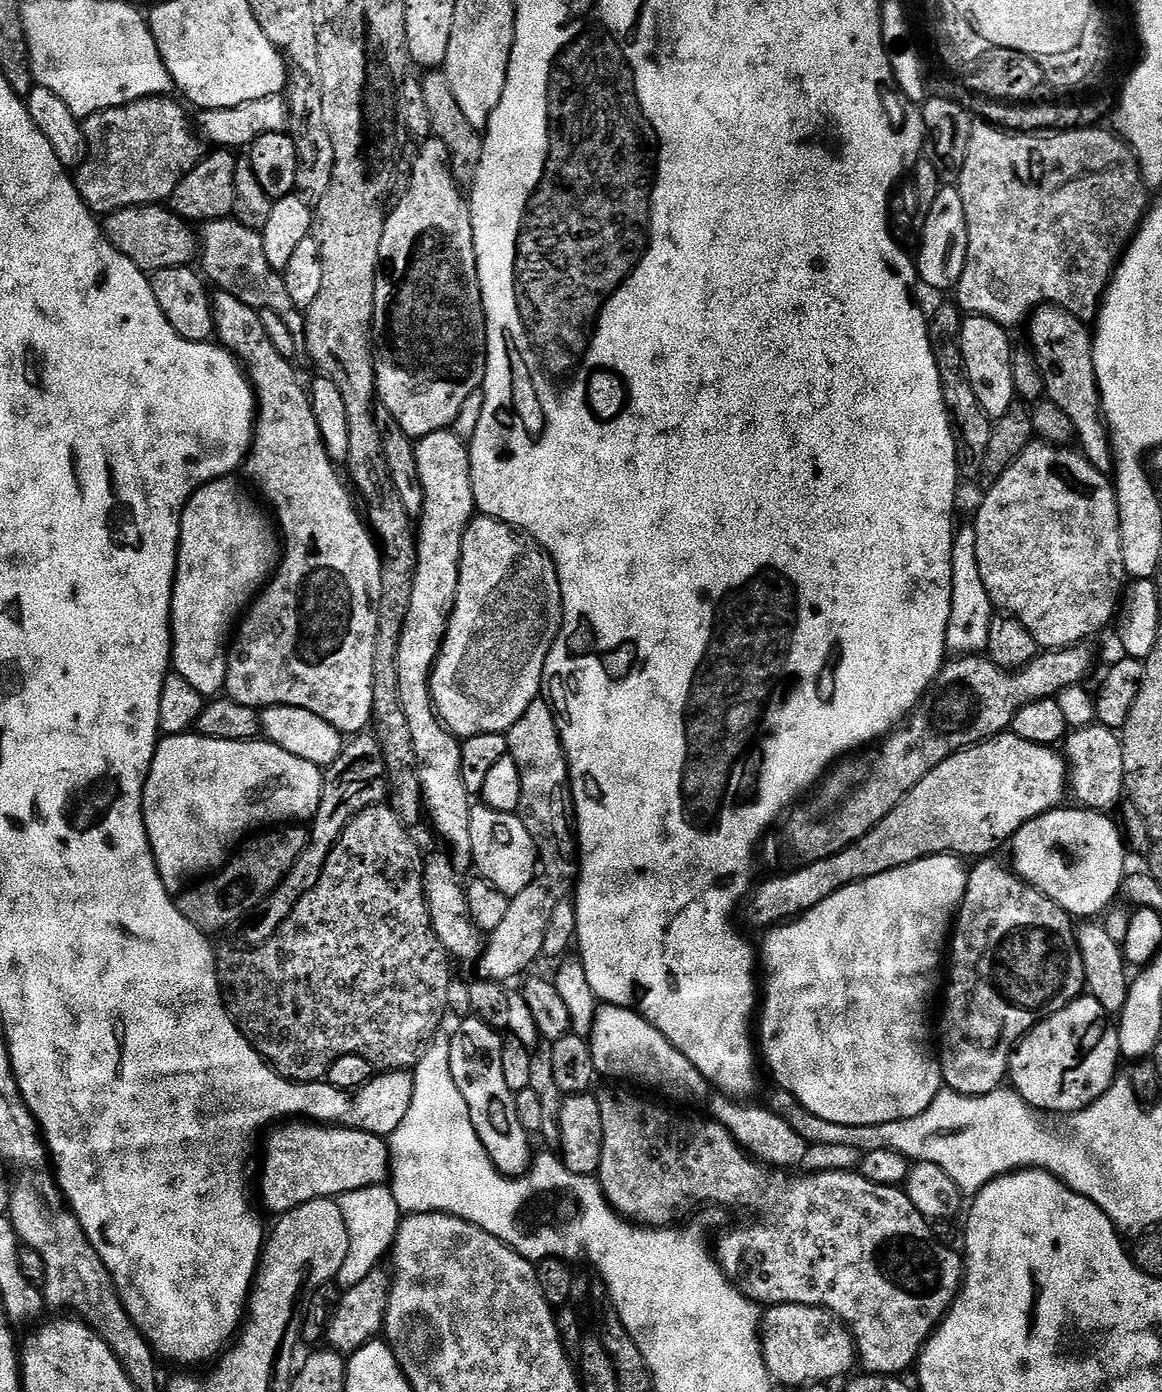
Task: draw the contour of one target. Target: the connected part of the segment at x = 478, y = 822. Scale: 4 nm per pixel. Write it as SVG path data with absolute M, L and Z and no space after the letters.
M480 802L470 814L470 846L472 847L472 863L475 871L502 894L509 898L517 896L538 875L538 853L536 843L515 812L494 810Z

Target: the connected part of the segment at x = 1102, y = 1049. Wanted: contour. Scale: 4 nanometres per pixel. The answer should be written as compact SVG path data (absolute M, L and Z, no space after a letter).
M1081 995L1080 999L1075 1000L1073 1004L1067 1004L1065 1008L1058 1010L1058 1014L1047 1016L1046 1019L1035 1024L1021 1038L1012 1053L1011 1087L1032 1109L1039 1110L1041 1113L1071 1114L1082 1111L1098 1098L1102 1098L1102 1094L1106 1094L1108 1087L1118 1079L1116 1067L1122 1064L1122 1057L1116 1030L1117 1025L1114 1023L1113 1017L1098 1001L1093 996Z

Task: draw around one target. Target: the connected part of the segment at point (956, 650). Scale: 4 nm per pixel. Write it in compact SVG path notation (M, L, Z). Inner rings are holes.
M968 526L955 533L952 541L952 613L946 630L947 651L952 654L980 654L987 649L994 609L978 570L976 529Z

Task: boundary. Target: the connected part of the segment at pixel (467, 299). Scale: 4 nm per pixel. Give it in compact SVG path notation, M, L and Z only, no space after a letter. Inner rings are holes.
M429 138L419 145L420 148L416 152L416 157L412 160L412 173L408 176L408 185L404 188L404 193L400 196L400 201L385 215L384 229L382 230L382 246L380 247L380 267L376 270L376 289L374 290L374 314L372 315L372 330L376 337L374 340L374 361L376 363L376 395L379 403L384 403L386 411L392 415L391 423L409 438L419 438L426 434L434 434L435 432L443 432L451 429L455 425L458 418L458 410L462 410L462 406L466 402L466 398L470 398L472 392L481 391L484 383L484 375L486 374L486 362L488 361L488 335L484 329L484 303L482 302L482 294L480 293L480 279L476 273L476 247L474 246L474 230L472 229L472 210L469 201L460 193L460 188L456 183L455 177L451 172L451 165L448 162L448 151L443 140Z

